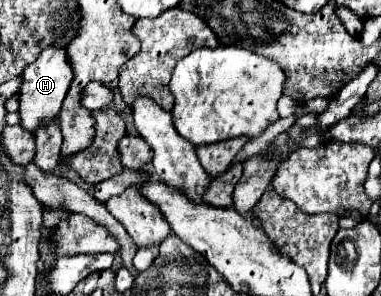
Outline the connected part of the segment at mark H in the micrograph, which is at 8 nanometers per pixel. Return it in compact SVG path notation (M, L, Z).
M48 45L34 63L26 65L22 75L24 75L24 83L20 87L20 125L34 133L40 125L44 125L54 115L58 115L62 101L74 81L74 71L66 55L66 49Z

